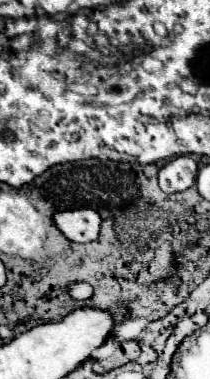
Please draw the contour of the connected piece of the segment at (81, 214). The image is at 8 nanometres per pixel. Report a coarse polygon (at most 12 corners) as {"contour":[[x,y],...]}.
{"contour":[[91,207],[55,213],[69,241],[99,237],[101,217]]}

